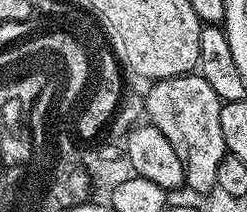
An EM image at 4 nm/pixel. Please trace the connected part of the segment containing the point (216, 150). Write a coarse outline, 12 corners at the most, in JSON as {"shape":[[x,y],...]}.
{"shape":[[200,73],[152,83],[148,121],[205,194],[227,153],[215,88]]}

